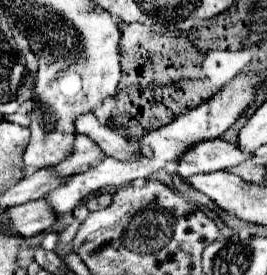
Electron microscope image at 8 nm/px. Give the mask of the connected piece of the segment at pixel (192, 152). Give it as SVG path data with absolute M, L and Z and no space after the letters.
M220 138L202 140L198 144L192 144L182 156L178 156L176 174L188 178L194 174L216 172L228 166L236 166L246 158L250 158L250 154L242 154L234 144L228 144Z

